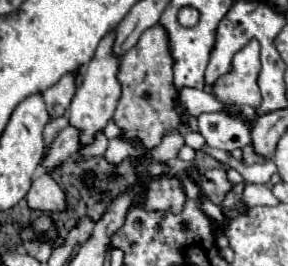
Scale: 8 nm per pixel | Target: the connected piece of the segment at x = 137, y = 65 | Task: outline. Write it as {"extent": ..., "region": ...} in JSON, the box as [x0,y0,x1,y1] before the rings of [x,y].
{"extent":[115,25,181,147],"region":[[[153,25],[139,37],[137,45],[121,57],[119,81],[123,85],[123,95],[115,109],[115,123],[125,131],[123,137],[139,137],[145,147],[155,147],[163,139],[165,131],[171,131],[181,121],[181,107],[177,89],[173,85],[173,57],[171,45],[167,45],[167,29],[163,25]]]}

